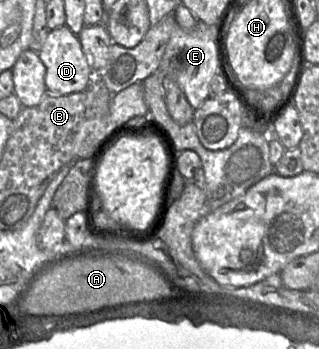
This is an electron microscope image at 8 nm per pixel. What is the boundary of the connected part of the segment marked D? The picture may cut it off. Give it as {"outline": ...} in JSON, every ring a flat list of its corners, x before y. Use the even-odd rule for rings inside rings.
{"outline":[[66,25,50,31,39,55,46,66,45,83,48,92,53,95,63,96,84,91,94,79,93,70,78,36]]}

